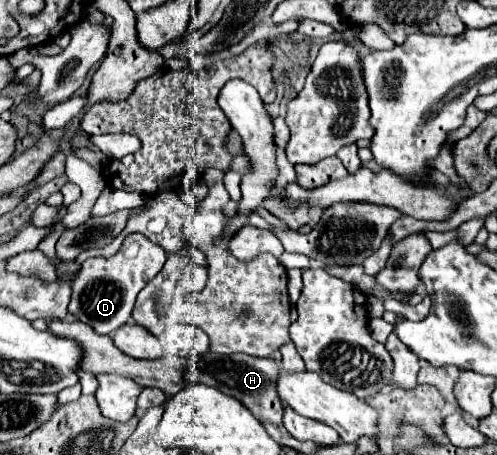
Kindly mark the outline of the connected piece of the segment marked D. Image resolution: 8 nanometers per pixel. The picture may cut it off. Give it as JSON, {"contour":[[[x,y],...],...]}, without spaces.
{"contour":[[[128,235],[122,249],[110,257],[94,257],[82,263],[82,273],[74,279],[72,301],[68,311],[82,323],[90,325],[100,335],[110,335],[128,321],[132,321],[132,307],[136,295],[152,281],[166,263],[166,253],[160,245],[148,241],[142,235]]]}

